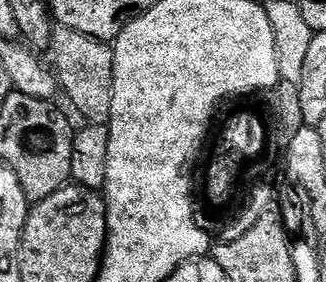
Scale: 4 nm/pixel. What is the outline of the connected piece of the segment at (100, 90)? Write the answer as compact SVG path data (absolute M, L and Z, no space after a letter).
M69 27L52 29L51 54L56 54L54 74L61 92L68 94L72 107L88 125L106 125L110 121L110 105L114 93L114 53L105 40L86 37Z

